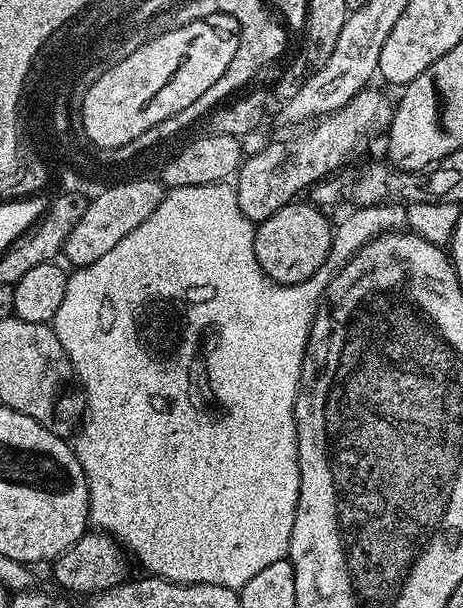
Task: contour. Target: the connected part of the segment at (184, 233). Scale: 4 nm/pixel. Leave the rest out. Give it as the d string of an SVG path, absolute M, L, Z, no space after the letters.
M217 181L196 187L180 187L169 190L163 196L160 207L156 207L156 211L152 211L152 215L144 219L136 231L120 239L108 255L96 259L96 263L91 265L75 268L74 273L67 276L64 300L60 303L60 311L56 311L52 328L56 339L60 339L60 347L64 347L68 355L80 392L86 398L86 411L80 428L73 434L72 444L88 483L90 525L95 530L110 534L128 550L133 560L135 557L146 568L144 570L149 576L162 577L174 584L219 584L220 587L240 591L244 583L248 583L248 579L252 579L252 575L258 574L262 568L287 560L294 509L298 506L300 495L298 428L294 408L314 316L323 304L330 281L365 245L380 234L401 230L407 224L406 208L402 203L351 208L342 230L334 233L334 244L320 271L304 279L304 283L281 285L262 270L256 259L256 225L240 211L238 191L233 184Z

